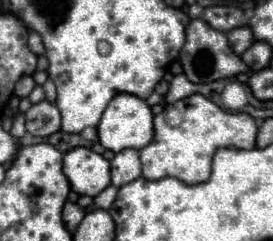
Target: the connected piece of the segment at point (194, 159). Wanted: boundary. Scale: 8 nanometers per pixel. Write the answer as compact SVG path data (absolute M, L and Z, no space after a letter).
M190 95L180 103L166 105L166 109L154 117L154 139L140 149L142 175L146 179L176 177L186 185L208 181L212 173L212 157L220 147L254 149L256 147L256 121L248 113L232 113L218 107L204 95Z

